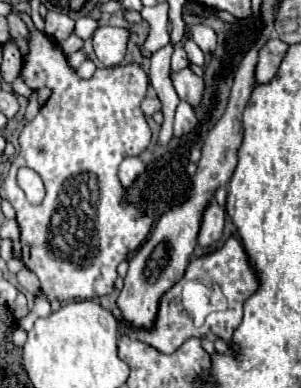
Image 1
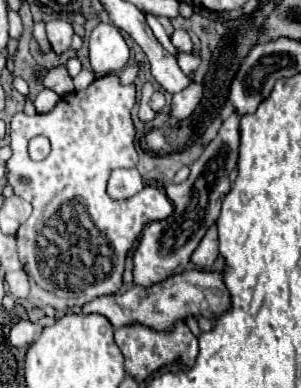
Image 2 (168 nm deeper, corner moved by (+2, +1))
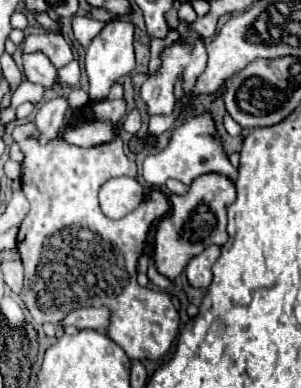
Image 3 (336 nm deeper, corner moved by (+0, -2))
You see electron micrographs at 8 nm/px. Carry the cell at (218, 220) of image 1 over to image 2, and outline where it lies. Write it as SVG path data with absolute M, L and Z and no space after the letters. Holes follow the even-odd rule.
M212 226L206 236L202 238L202 242L198 244L198 248L194 250L192 254L192 262L202 268L202 270L208 270L214 260L218 258L218 234L216 234L216 226Z

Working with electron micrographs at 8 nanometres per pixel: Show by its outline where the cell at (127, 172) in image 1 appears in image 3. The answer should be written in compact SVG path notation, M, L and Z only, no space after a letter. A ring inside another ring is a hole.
M134 177L108 179L100 189L102 213L110 219L120 219L130 213L144 197L144 189Z

